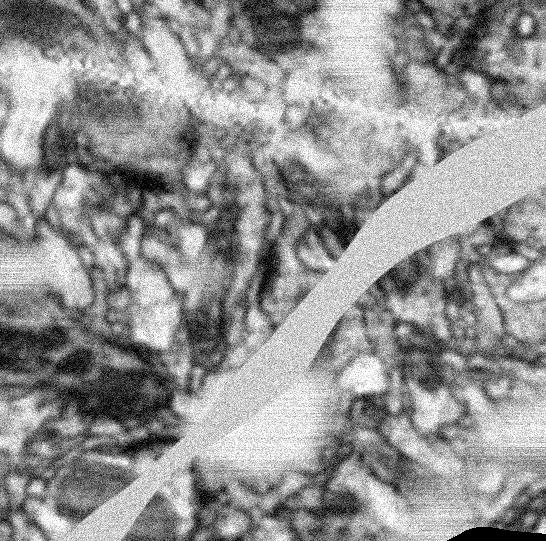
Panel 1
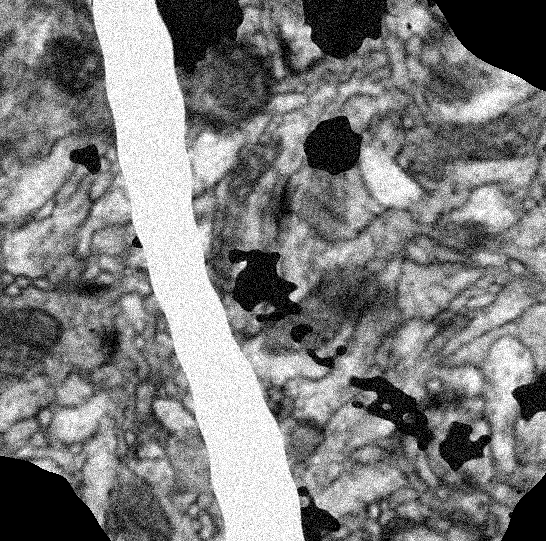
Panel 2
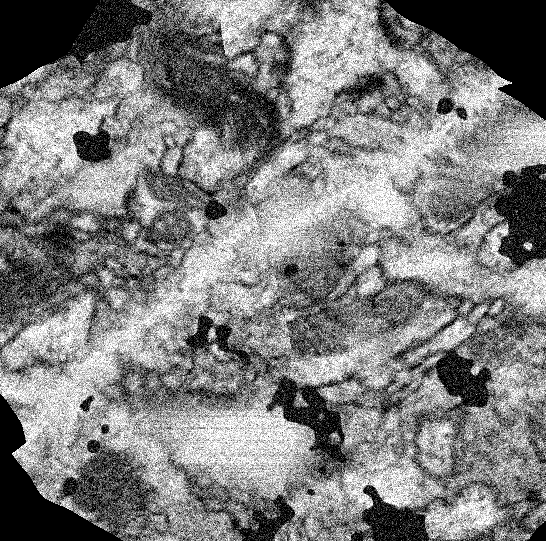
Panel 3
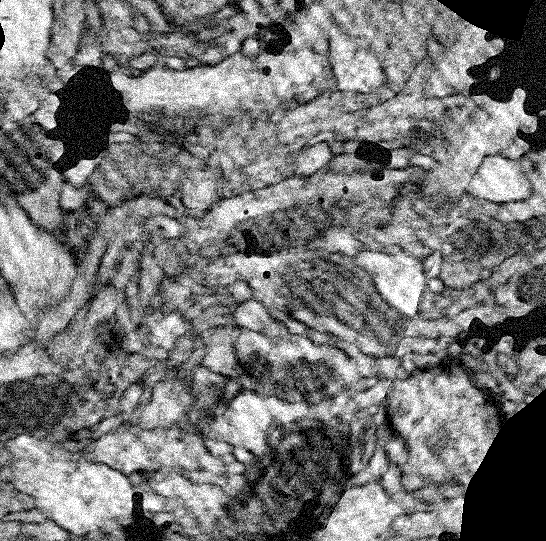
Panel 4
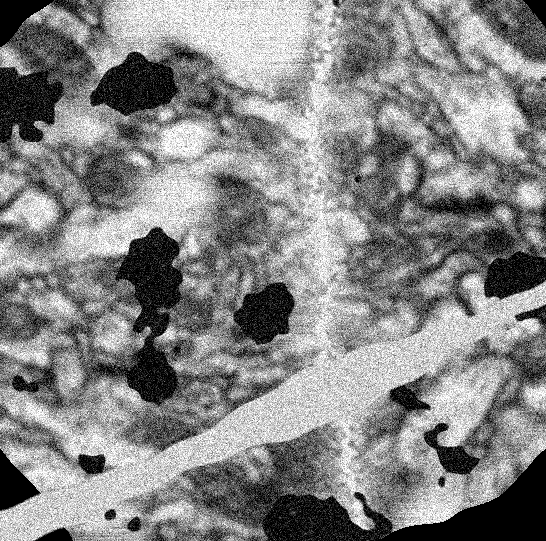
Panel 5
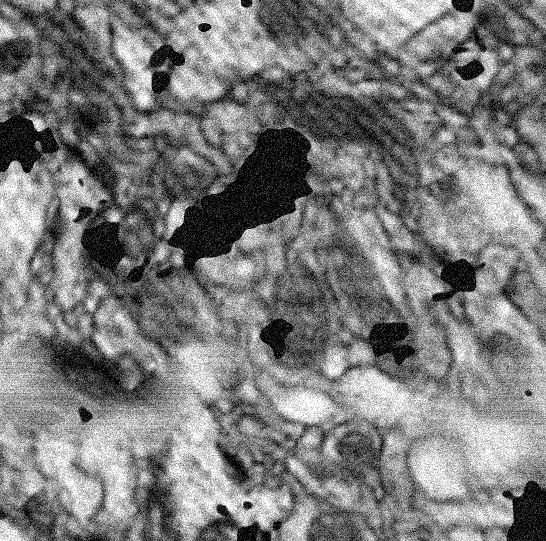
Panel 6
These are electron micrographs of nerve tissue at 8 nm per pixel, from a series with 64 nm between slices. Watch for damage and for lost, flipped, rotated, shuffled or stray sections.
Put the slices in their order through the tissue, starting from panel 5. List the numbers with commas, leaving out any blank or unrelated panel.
5, 6, 3, 4, 2, 1

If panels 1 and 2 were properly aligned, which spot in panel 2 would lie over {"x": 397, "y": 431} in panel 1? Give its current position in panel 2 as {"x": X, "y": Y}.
{"x": 459, "y": 172}

